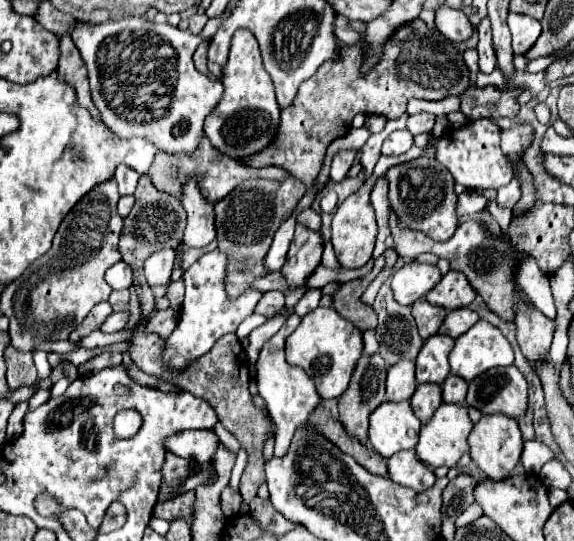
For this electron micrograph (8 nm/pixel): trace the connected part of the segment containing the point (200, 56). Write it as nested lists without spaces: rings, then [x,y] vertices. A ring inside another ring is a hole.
[[[202,41],[202,43],[198,45],[198,49],[196,49],[196,53],[193,55],[193,61],[196,69],[200,69],[200,71],[210,79],[216,79],[216,77],[208,71],[208,65],[206,65],[206,63],[208,63],[208,41]]]

